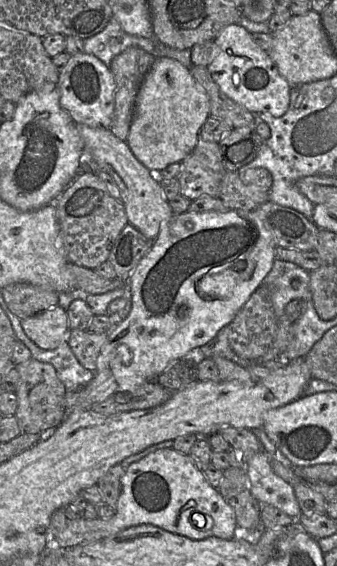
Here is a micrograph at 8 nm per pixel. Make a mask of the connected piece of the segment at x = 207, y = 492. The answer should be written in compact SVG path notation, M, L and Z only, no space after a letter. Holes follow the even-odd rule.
M173 448L155 450L126 467L121 485L115 514L111 519L68 519L63 529L55 529L55 539L60 550L100 541L141 524L151 524L193 540L210 536L226 540L240 538L233 508L218 490L209 484L201 466L190 454L182 454ZM195 511L212 517L211 529L202 530L191 524L190 517Z

